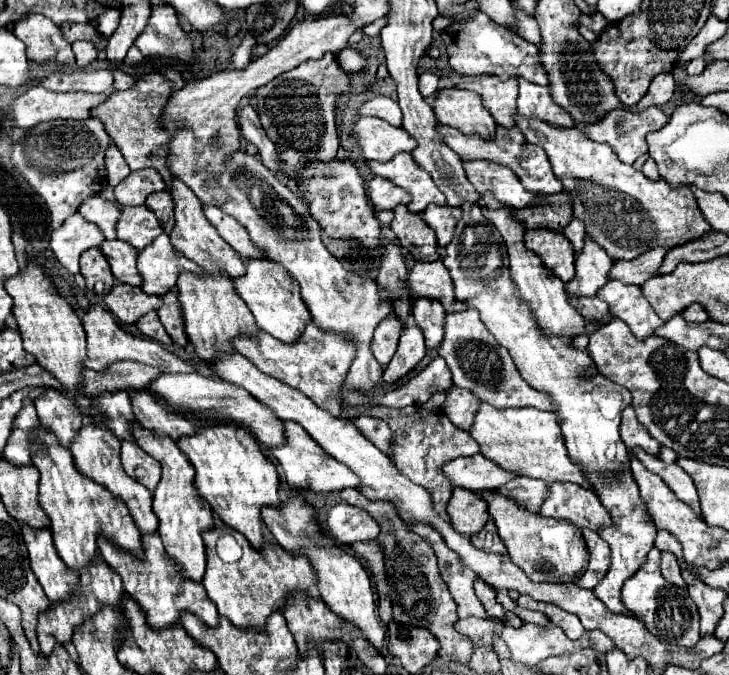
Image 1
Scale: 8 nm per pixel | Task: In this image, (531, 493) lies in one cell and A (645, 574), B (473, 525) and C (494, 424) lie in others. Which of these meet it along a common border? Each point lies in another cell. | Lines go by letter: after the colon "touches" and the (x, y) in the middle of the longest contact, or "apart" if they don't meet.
A: apart
B: apart
C: touches (535, 478)

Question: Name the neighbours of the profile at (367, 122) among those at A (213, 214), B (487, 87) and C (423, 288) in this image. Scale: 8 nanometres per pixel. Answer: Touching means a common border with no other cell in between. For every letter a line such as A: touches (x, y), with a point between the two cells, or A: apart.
A: apart
B: apart
C: apart

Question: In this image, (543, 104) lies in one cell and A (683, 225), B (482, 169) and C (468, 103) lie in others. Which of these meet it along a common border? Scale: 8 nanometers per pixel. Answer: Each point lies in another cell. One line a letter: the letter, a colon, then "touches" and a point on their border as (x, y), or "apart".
A: touches (544, 121)
B: apart
C: apart

